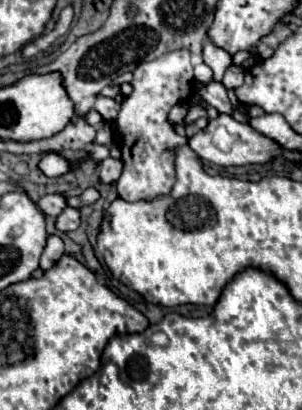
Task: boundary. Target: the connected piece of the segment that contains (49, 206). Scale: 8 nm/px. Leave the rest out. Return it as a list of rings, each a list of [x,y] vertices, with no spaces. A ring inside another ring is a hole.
[[[41,198],[41,200],[37,200],[37,206],[47,216],[59,216],[61,210],[67,206],[67,202],[65,202],[65,198]]]

